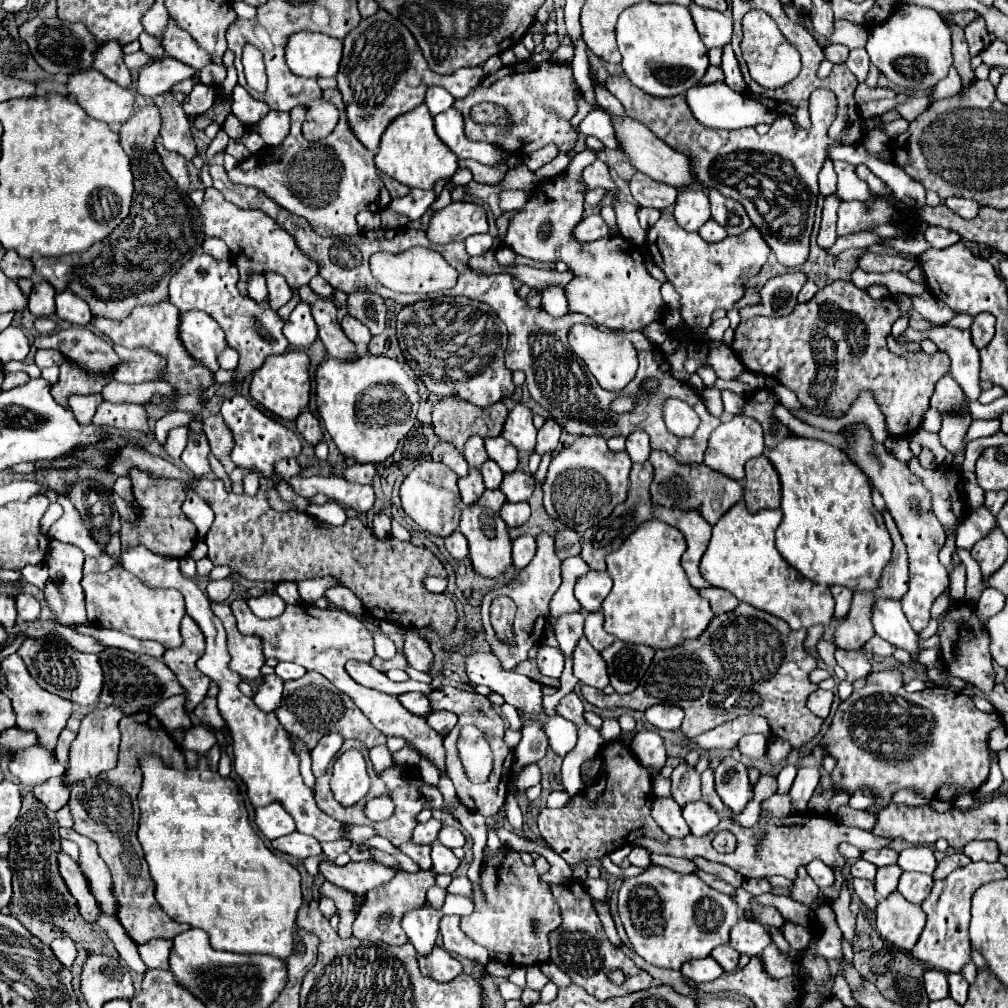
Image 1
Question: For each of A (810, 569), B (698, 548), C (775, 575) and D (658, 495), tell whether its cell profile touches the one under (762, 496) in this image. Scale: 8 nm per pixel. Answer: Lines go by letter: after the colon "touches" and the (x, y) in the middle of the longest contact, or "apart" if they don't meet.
A: touches (777, 476)
B: apart
C: touches (759, 509)
D: touches (743, 490)

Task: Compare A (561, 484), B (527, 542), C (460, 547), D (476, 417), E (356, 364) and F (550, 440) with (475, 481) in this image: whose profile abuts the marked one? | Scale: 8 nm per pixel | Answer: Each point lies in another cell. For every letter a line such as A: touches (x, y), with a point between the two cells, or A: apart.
A: apart
B: apart
C: apart
D: apart
E: apart
F: apart

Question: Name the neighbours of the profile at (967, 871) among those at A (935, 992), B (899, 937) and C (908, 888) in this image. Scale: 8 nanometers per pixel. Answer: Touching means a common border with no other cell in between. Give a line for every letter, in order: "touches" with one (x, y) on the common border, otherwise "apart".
A: touches (938, 969)
B: touches (923, 927)
C: touches (929, 893)

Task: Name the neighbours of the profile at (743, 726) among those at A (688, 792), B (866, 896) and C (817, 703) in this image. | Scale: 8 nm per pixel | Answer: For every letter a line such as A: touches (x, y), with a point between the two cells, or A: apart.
A: apart
B: apart
C: apart

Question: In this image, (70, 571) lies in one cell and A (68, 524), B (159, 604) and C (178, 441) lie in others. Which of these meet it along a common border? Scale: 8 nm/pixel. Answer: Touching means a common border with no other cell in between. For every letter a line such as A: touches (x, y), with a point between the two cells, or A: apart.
A: touches (69, 544)
B: touches (84, 597)
C: apart

